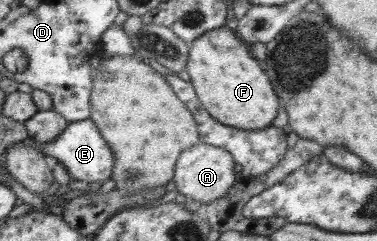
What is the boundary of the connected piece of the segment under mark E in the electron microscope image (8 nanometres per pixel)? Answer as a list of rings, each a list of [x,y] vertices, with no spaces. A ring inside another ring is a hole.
[[[90,118],[78,122],[68,123],[68,126],[56,137],[47,143],[37,143],[30,137],[17,144],[33,146],[41,150],[51,162],[61,162],[69,172],[71,178],[76,180],[78,186],[85,186],[90,182],[106,182],[110,180],[112,167],[115,163],[112,149],[100,134],[98,127]]]

